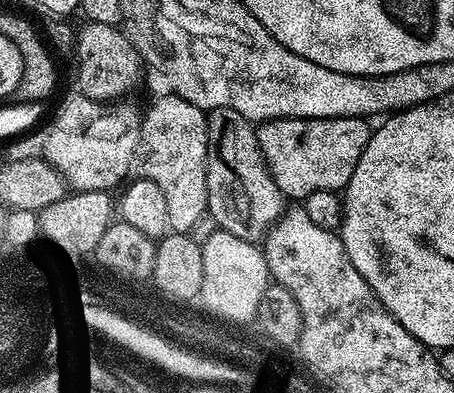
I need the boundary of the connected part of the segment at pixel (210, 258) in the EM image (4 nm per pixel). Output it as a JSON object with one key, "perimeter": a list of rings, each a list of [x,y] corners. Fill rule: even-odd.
{"perimeter":[[[217,228],[202,246],[202,285],[209,298],[214,300],[214,308],[228,316],[241,318],[259,314],[264,292],[270,284],[268,264],[261,246],[246,238],[238,238],[221,228]]]}

